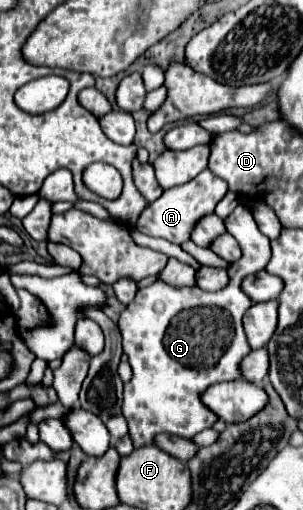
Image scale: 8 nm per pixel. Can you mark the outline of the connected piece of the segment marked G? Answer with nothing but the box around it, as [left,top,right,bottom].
[118,204,270,448]

